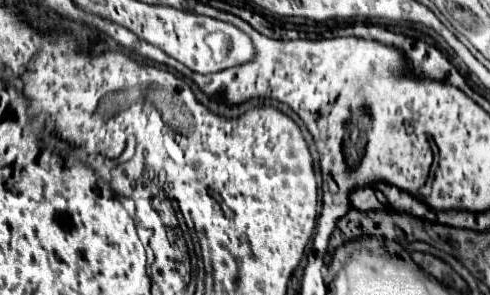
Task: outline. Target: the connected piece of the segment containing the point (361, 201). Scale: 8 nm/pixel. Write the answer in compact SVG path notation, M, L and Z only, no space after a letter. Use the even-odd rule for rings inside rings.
M362 190L362 194L360 192L352 192L350 194L350 202L352 202L352 206L356 210L362 210L362 212L366 212L366 210L378 210L376 194L374 192L366 192L366 190Z

